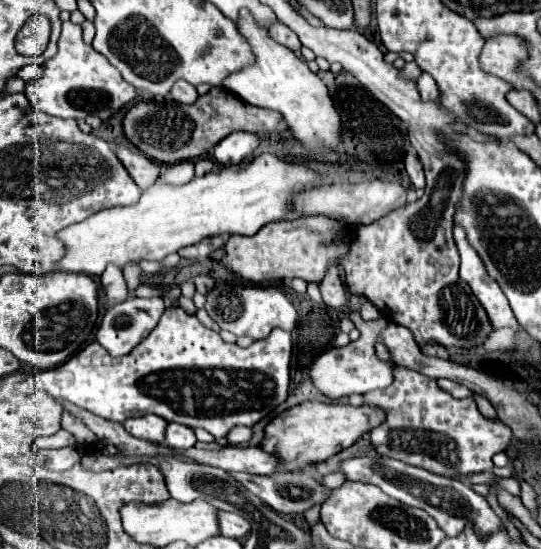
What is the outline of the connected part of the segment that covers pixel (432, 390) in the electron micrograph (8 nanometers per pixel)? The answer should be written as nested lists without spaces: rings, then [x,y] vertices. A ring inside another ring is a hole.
[[[397,367],[395,381],[381,391],[367,393],[365,401],[383,405],[387,411],[385,423],[369,431],[371,445],[385,457],[423,467],[437,475],[455,477],[491,471],[491,457],[507,451],[511,443],[511,429],[501,421],[485,419],[473,399],[455,399],[441,391],[435,379],[405,367]]]

